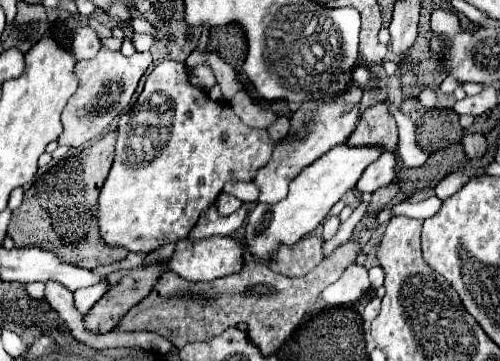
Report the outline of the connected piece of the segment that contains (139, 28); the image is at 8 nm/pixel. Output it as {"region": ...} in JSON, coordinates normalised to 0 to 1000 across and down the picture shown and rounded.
{"region":[[[264,50],[262,69],[266,83],[278,94],[296,94],[304,102],[312,102],[318,94],[318,86],[286,50]]]}

